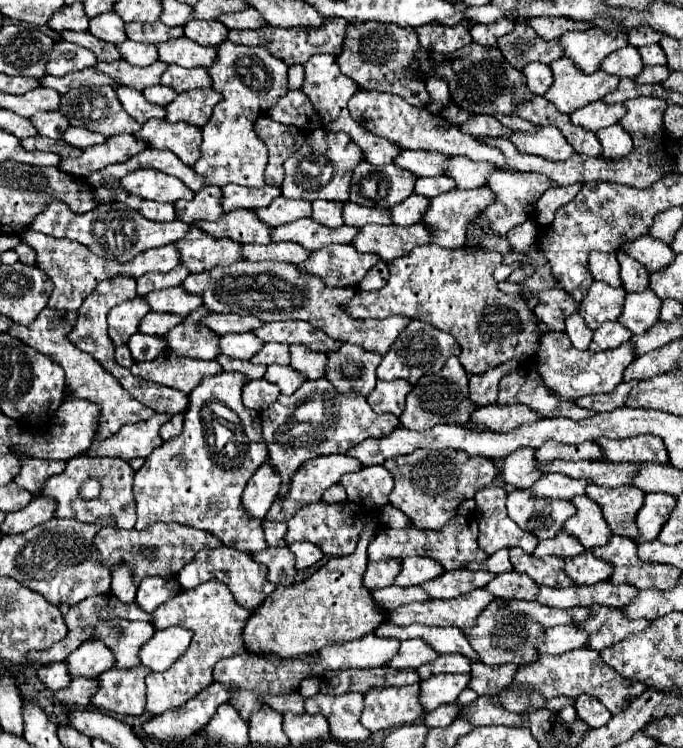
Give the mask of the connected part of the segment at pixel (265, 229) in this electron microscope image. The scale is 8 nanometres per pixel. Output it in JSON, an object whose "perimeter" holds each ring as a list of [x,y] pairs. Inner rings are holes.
{"perimeter":[[[235,209],[223,215],[219,221],[213,223],[197,223],[199,229],[213,237],[229,237],[239,243],[271,243],[271,225],[263,225],[259,217],[253,215],[251,209]]]}

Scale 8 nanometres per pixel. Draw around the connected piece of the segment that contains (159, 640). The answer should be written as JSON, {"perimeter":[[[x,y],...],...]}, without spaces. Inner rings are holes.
{"perimeter":[[[167,627],[155,631],[149,643],[141,649],[139,659],[151,671],[165,671],[171,663],[175,663],[189,647],[193,633],[183,627]]]}

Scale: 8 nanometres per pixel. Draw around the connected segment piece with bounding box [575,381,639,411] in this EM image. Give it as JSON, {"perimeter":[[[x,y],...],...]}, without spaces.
{"perimeter":[[[623,381],[619,383],[611,393],[603,393],[603,395],[587,395],[577,399],[575,403],[585,407],[585,409],[593,409],[593,411],[611,411],[617,407],[625,405],[627,393],[637,385],[639,381]]]}

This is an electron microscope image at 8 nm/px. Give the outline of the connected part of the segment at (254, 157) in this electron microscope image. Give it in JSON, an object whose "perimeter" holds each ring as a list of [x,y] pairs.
{"perimeter":[[[223,41],[219,45],[217,61],[213,67],[209,67],[209,75],[213,79],[213,89],[223,95],[223,101],[219,101],[213,109],[213,117],[209,123],[203,127],[203,145],[201,145],[201,159],[193,165],[195,173],[203,175],[209,185],[229,185],[229,183],[239,183],[239,185],[251,185],[251,187],[263,187],[263,171],[267,165],[267,147],[265,143],[255,135],[253,123],[257,117],[267,115],[267,109],[279,101],[279,97],[285,97],[289,93],[287,89],[287,65],[279,61],[277,57],[271,57],[267,49],[263,47],[245,47],[245,45],[235,45],[231,41]]]}

